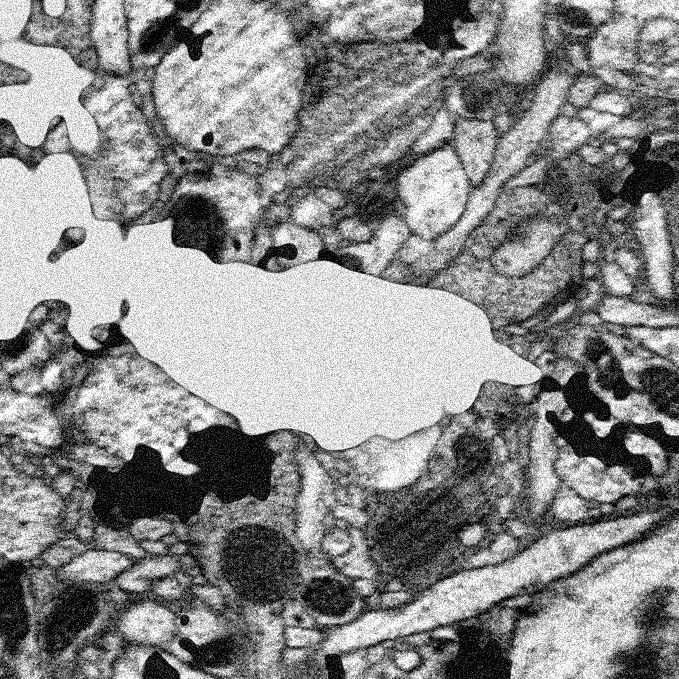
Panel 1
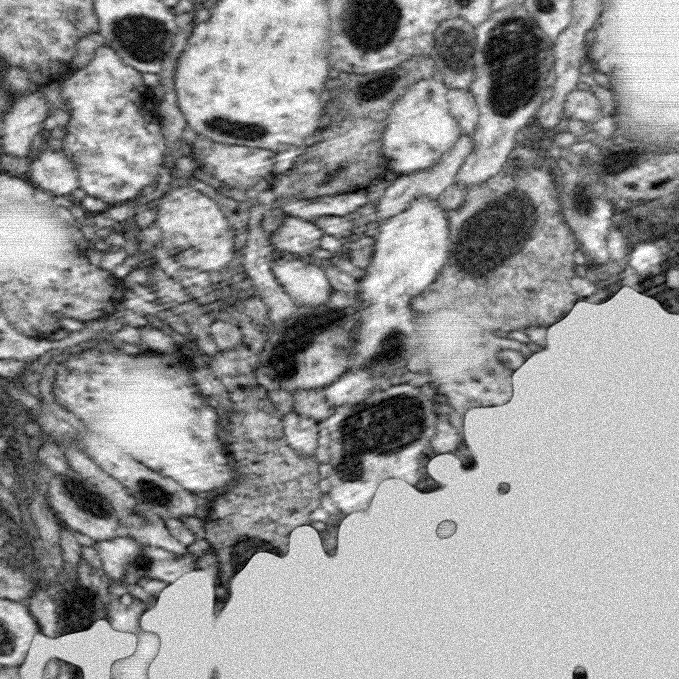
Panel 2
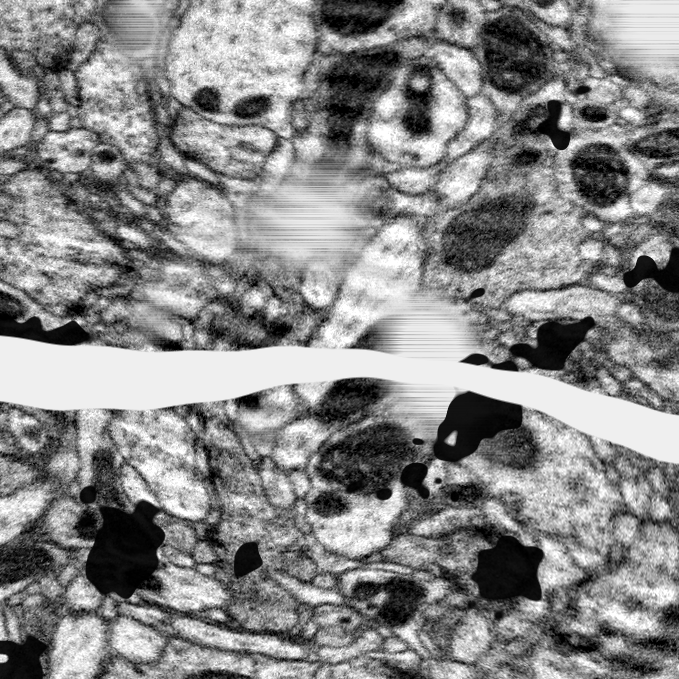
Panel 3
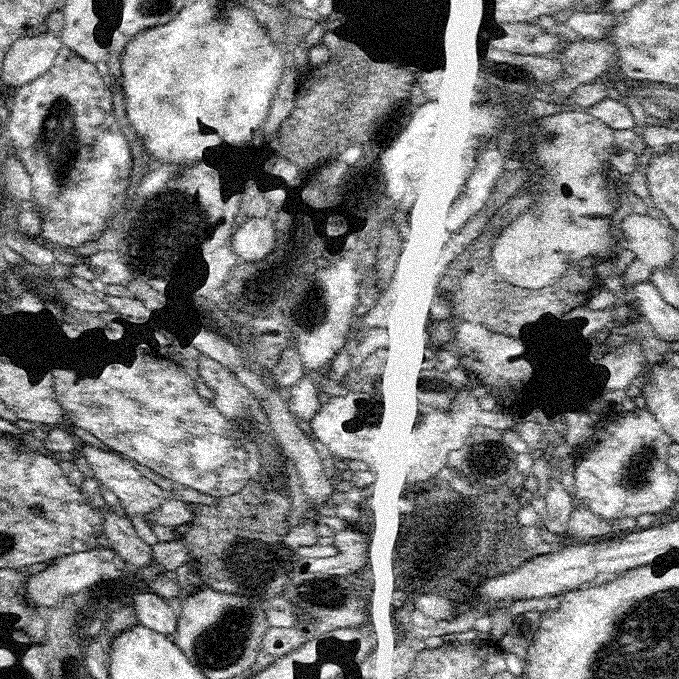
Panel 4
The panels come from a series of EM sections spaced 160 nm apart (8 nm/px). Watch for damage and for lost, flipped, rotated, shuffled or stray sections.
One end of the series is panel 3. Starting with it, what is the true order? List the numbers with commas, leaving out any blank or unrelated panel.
3, 2, 1, 4

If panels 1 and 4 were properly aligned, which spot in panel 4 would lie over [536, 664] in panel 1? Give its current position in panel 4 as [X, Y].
[553, 667]

